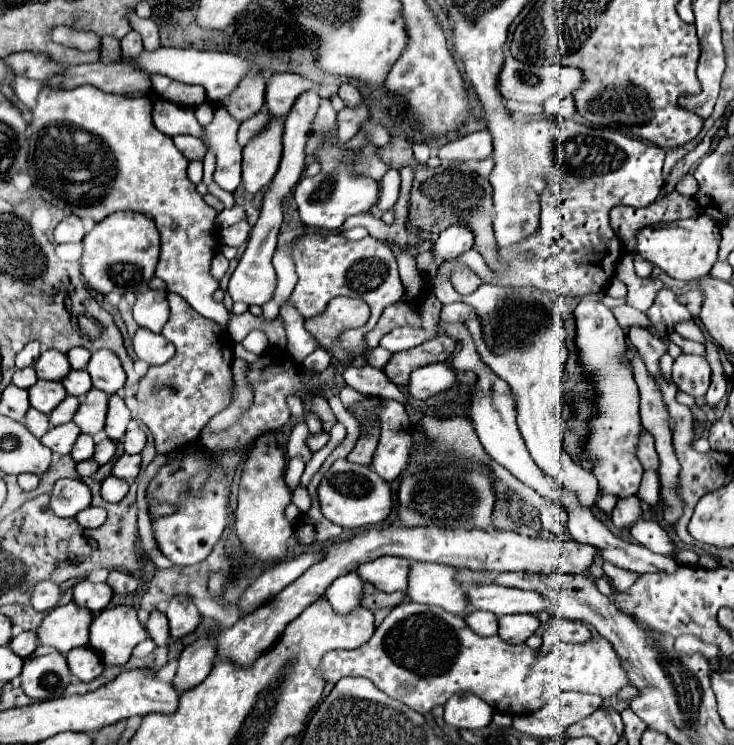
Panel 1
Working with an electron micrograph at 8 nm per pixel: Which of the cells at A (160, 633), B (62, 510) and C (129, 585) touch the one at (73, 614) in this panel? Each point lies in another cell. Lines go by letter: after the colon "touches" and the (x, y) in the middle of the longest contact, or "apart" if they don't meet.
A: apart
B: apart
C: apart

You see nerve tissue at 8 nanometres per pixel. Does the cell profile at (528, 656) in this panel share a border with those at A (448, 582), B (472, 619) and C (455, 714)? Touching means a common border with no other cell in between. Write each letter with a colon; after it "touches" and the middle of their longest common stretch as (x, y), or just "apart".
A: touches (437, 606)
B: touches (474, 631)
C: touches (472, 694)

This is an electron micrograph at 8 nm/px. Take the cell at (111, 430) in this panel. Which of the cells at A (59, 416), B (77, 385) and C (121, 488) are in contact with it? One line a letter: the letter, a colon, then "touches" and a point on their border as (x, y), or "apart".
A: apart
B: apart
C: apart

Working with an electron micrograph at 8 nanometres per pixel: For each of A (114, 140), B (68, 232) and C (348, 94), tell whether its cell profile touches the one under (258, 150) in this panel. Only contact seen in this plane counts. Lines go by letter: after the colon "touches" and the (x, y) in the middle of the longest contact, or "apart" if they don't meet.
A: apart
B: apart
C: apart

